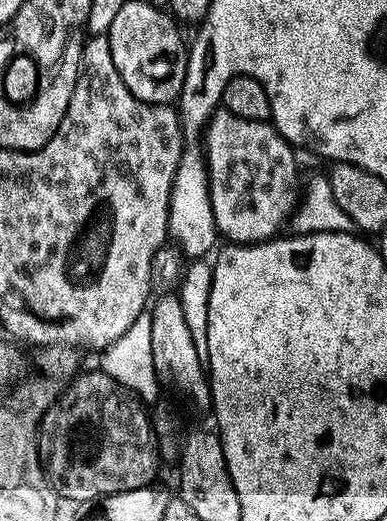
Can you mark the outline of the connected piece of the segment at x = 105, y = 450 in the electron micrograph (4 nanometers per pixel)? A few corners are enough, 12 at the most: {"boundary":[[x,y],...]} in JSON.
{"boundary":[[100,368],[45,409],[37,453],[64,501],[148,486],[150,411]]}

